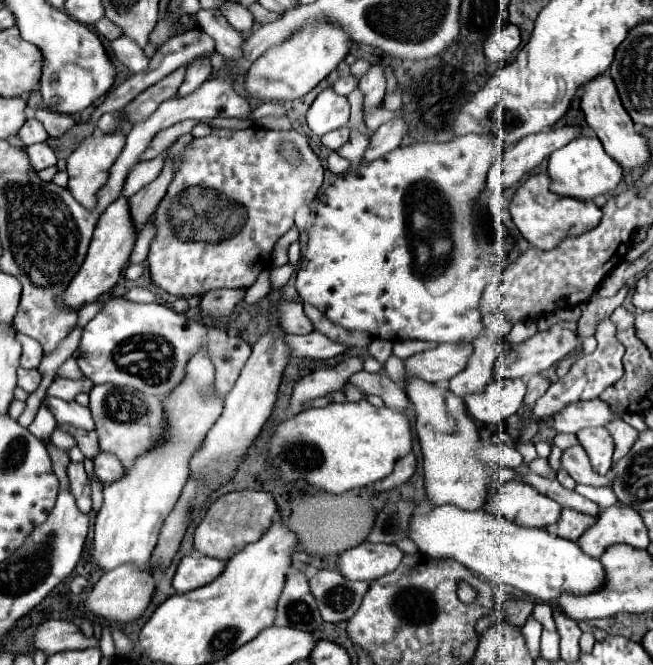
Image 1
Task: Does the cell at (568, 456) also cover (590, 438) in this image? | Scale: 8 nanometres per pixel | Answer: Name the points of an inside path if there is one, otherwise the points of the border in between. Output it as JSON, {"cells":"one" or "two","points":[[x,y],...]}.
{"cells":"two","points":[[581,446],[588,454],[594,469],[598,473],[605,476],[612,473]]}

